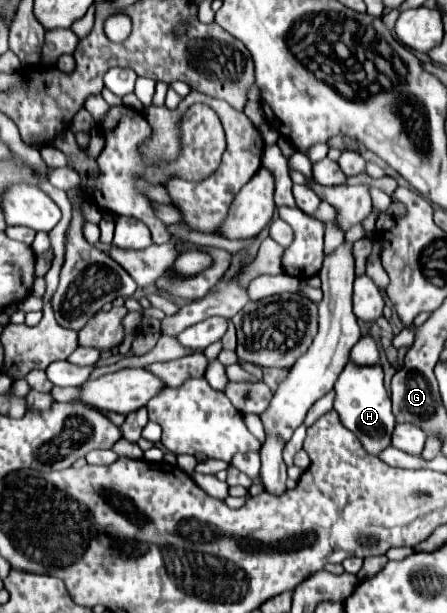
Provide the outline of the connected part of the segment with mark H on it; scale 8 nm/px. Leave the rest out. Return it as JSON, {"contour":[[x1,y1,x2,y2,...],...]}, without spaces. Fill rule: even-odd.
{"contour":[[349,362,335,384,335,410,341,422,361,440,369,454,379,454,391,444,391,434,395,428,395,416,391,412,391,398,383,386,383,368,379,364,359,366]]}

